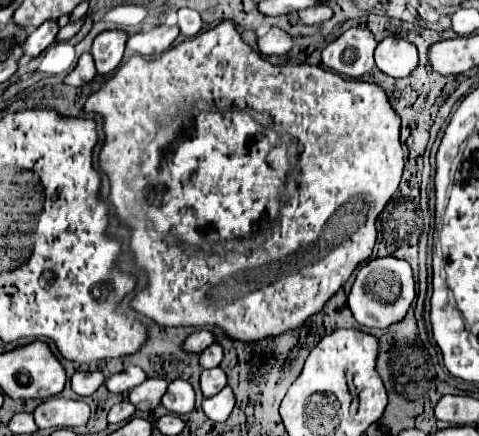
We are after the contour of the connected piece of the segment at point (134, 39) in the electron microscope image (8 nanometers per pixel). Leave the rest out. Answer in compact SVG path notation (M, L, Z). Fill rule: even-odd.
M153 26L147 32L137 32L129 36L127 48L141 56L153 56L165 52L177 36L179 36L179 26Z

